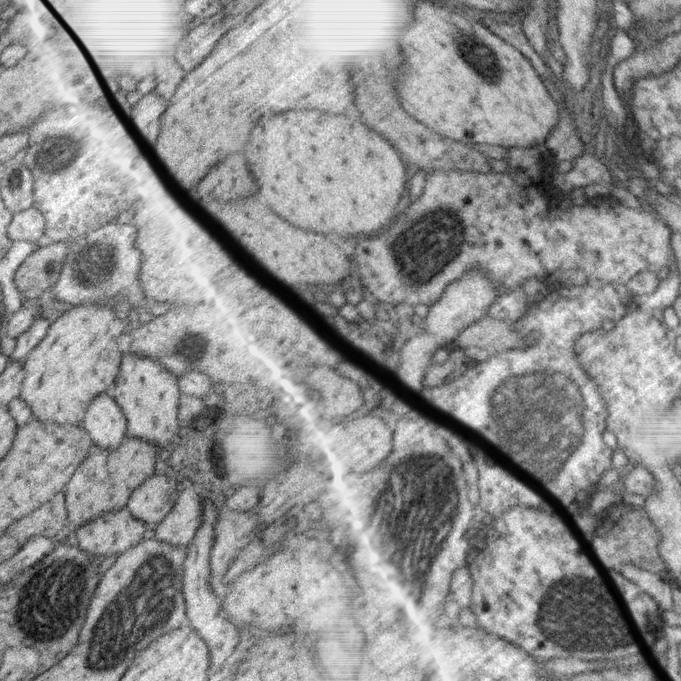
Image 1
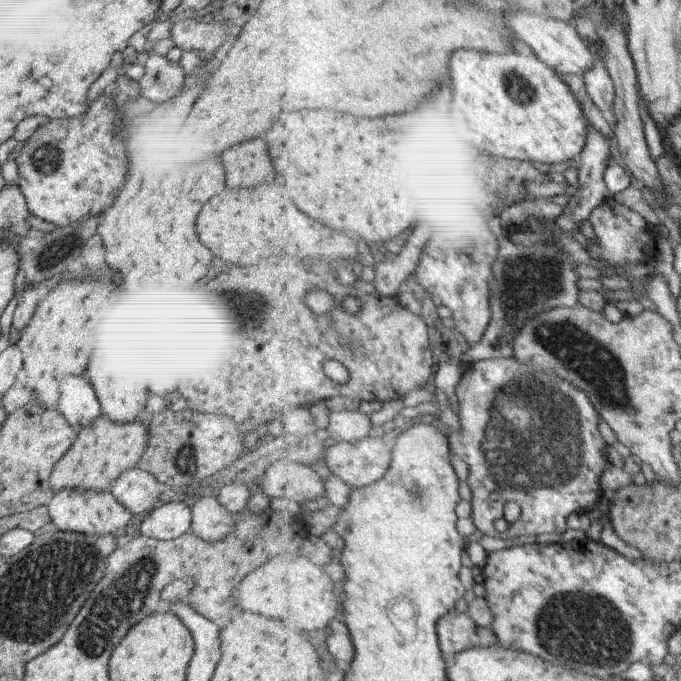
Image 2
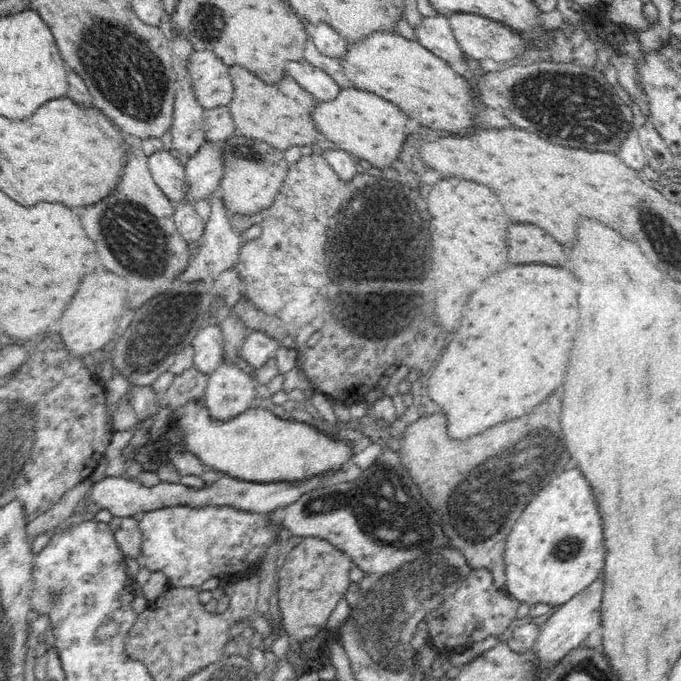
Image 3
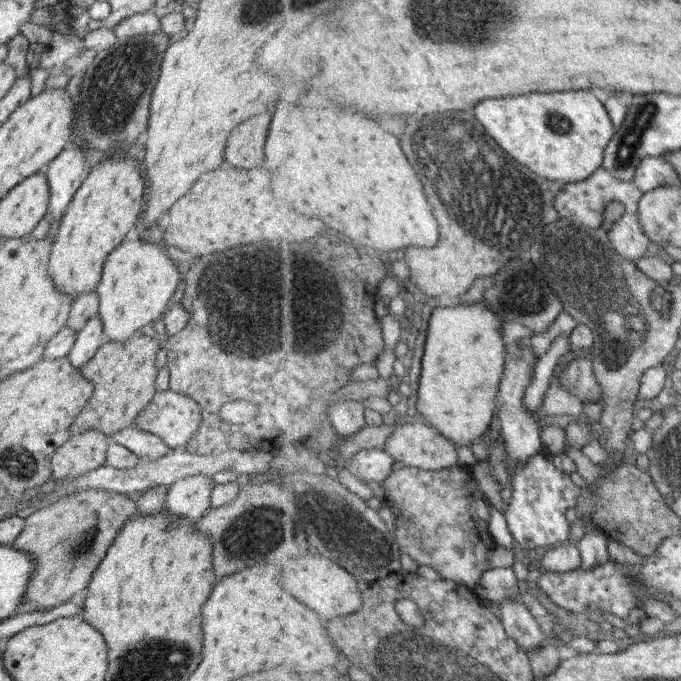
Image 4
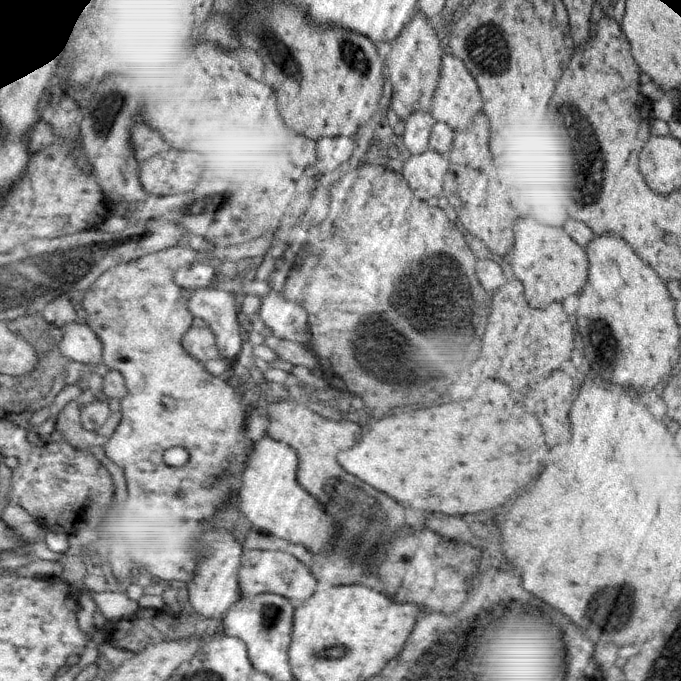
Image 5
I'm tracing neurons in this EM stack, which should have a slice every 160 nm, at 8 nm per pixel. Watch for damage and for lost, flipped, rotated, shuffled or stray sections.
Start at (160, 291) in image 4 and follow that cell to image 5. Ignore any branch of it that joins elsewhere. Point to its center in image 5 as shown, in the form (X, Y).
(550, 265)

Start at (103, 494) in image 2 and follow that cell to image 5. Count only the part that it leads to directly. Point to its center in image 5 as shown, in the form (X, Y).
(456, 100)

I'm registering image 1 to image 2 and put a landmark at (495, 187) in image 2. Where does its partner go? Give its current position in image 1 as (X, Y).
(483, 187)

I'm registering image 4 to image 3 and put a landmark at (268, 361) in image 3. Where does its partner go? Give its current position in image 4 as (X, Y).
(361, 413)

